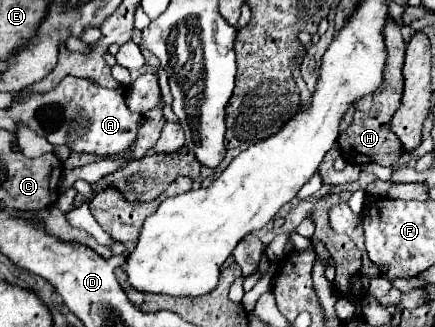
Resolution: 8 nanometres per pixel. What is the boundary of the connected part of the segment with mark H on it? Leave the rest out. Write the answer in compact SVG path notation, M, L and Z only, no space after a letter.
M387 16L387 26L383 28L383 38L387 44L387 68L385 68L385 76L383 76L383 86L379 86L379 90L375 90L375 94L371 94L367 98L359 98L359 102L355 102L355 114L353 114L355 122L351 122L347 132L339 136L341 154L351 164L377 162L381 166L395 166L399 162L401 142L391 132L389 122L391 122L393 112L401 104L401 94L403 94L401 68L403 68L403 58L405 58L405 42L399 34L397 22L391 16Z

